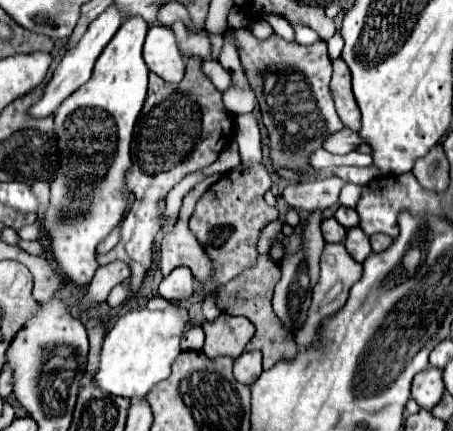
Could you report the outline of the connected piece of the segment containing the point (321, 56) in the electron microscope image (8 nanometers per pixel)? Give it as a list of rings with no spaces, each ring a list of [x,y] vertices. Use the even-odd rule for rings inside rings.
[[[236,29],[232,35],[270,137],[268,159],[272,171],[302,171],[310,167],[310,155],[320,149],[332,133],[344,129],[328,89],[332,61],[328,57],[326,43],[316,41],[314,45],[306,47],[296,41],[288,43],[278,35],[272,35],[266,41],[258,41],[250,29]]]

